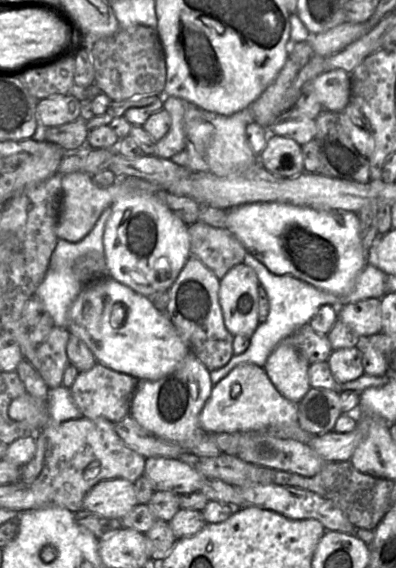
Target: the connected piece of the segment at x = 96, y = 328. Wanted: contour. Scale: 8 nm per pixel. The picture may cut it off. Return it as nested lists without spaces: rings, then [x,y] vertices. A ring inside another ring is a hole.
[[[109,276],[95,280],[83,287],[68,313],[68,331],[88,346],[97,362],[138,380],[155,381],[174,372],[190,352],[165,312],[158,311],[144,295],[135,292]]]

